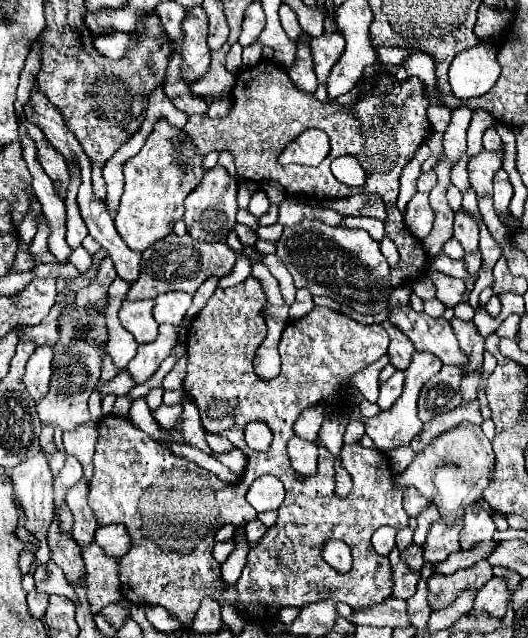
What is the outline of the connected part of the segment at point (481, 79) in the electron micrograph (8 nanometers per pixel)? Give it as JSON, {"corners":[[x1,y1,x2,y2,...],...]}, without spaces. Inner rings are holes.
{"corners":[[484,41,478,47,458,53,450,65,450,85,460,99,484,95,496,83,498,75,500,65,492,41]]}

